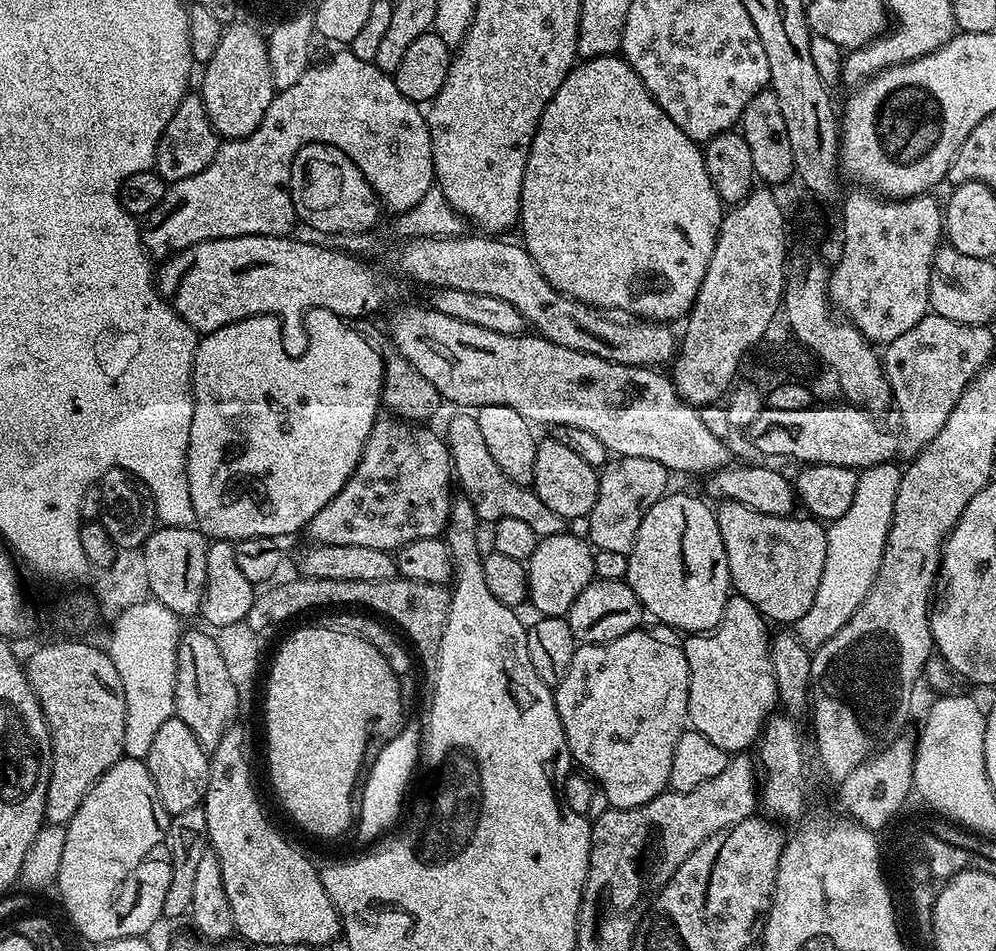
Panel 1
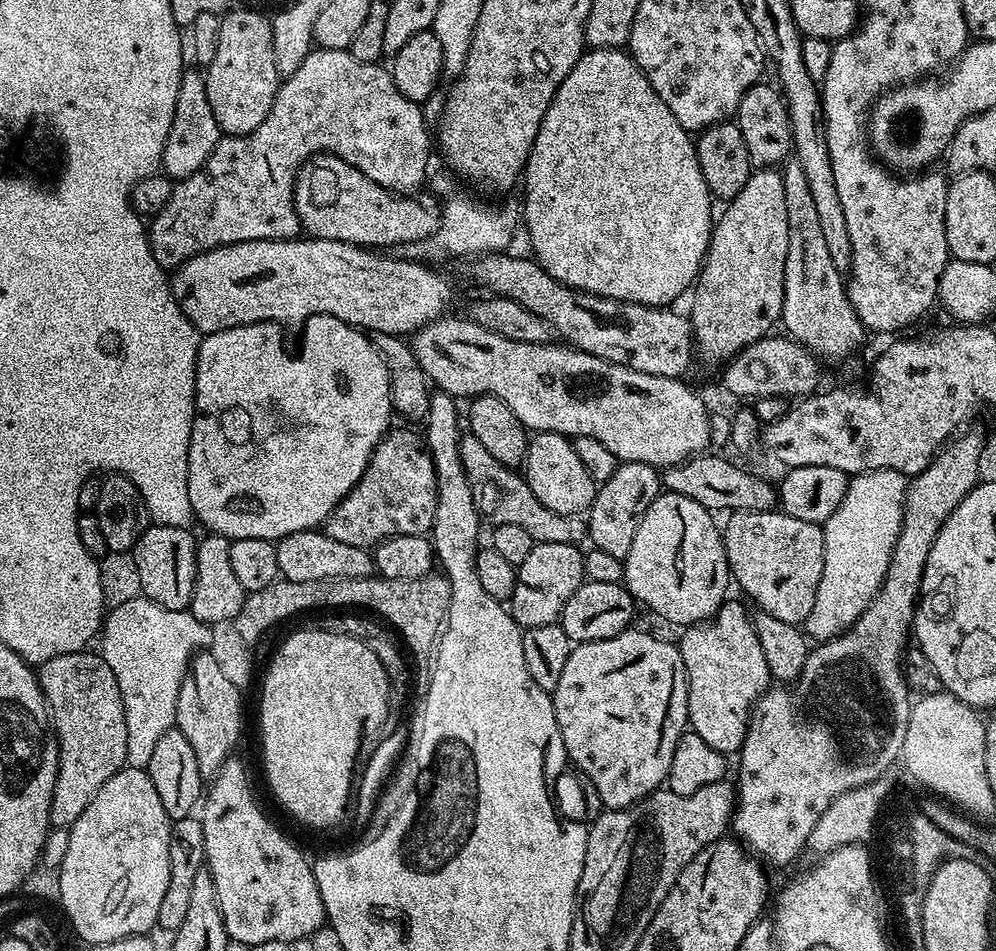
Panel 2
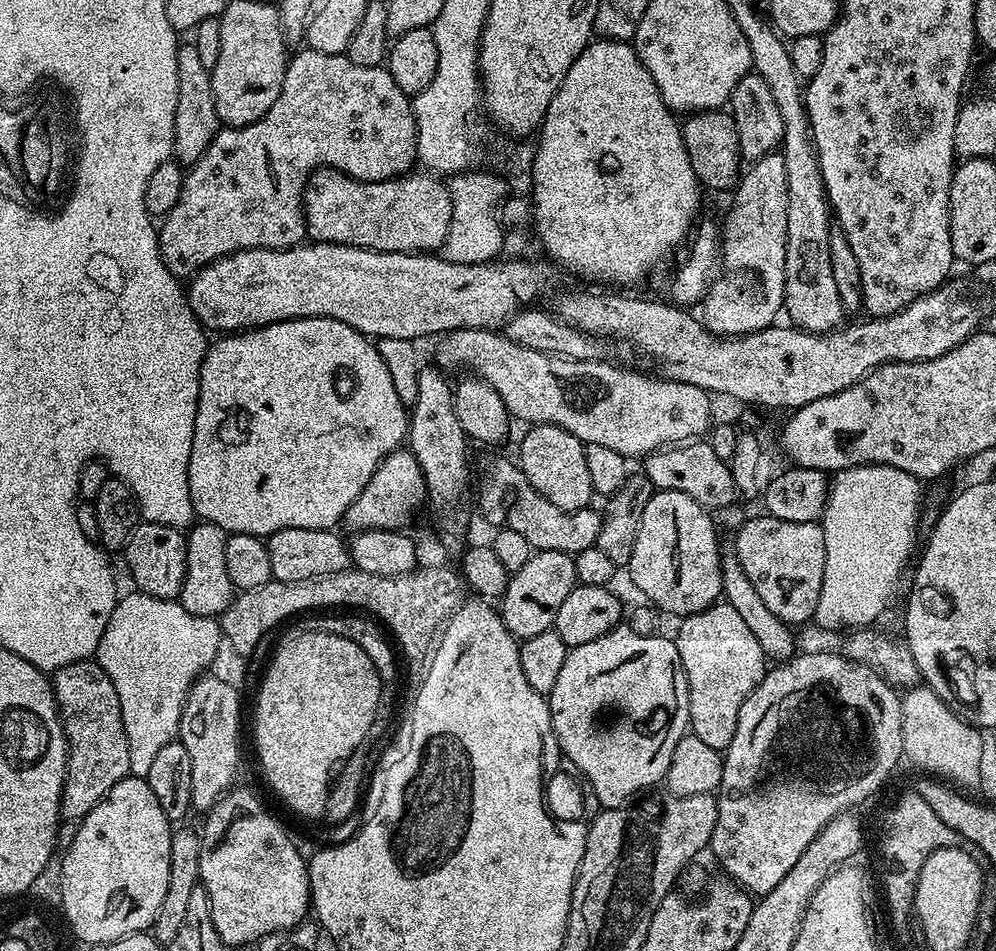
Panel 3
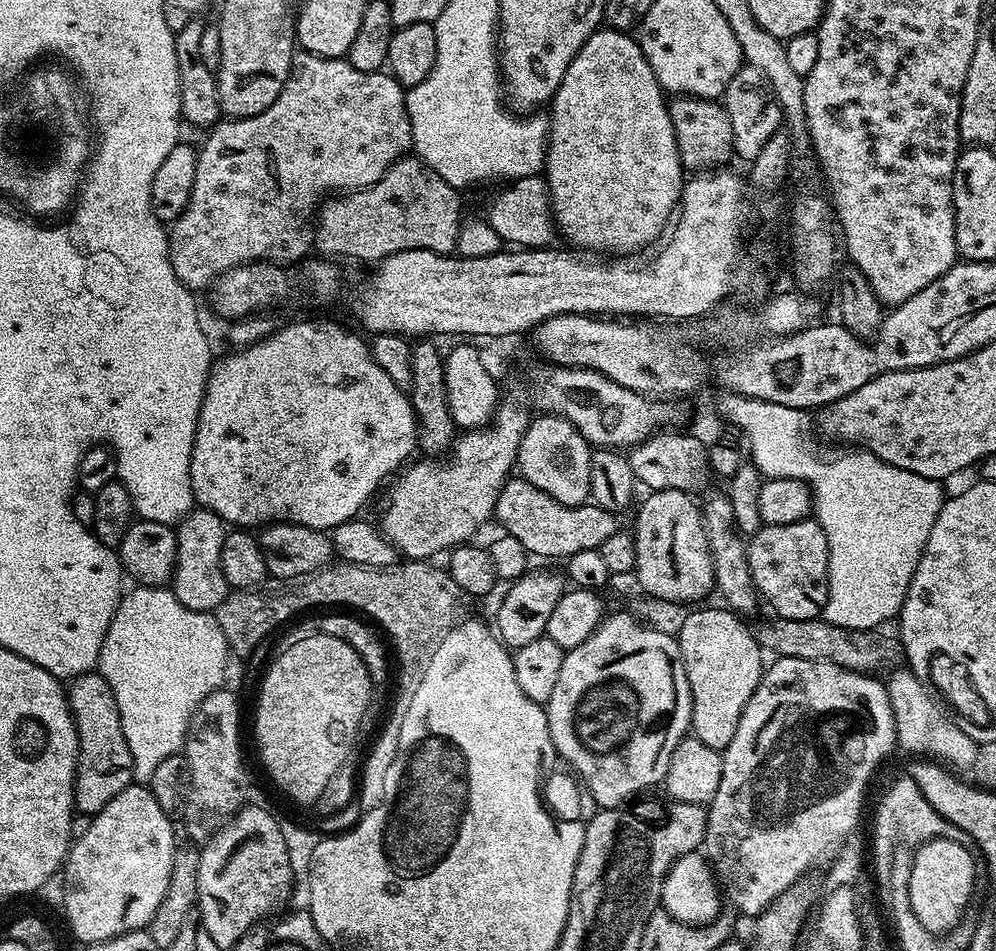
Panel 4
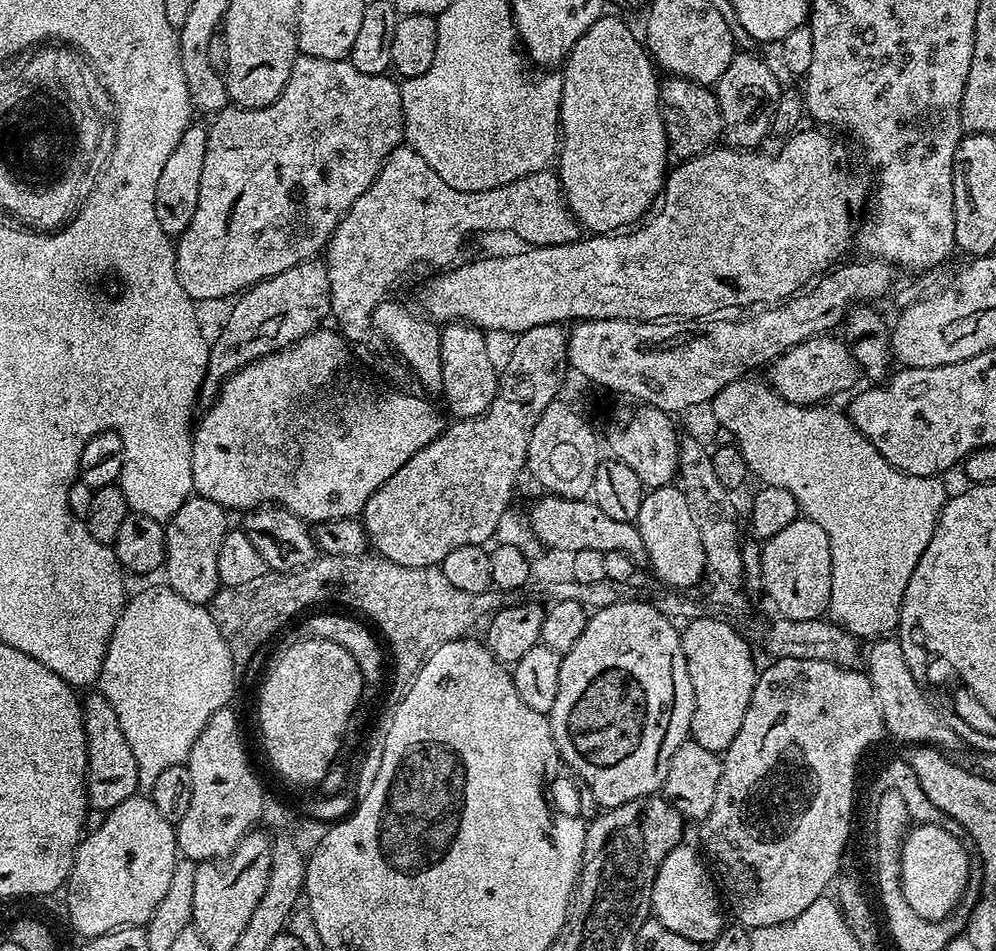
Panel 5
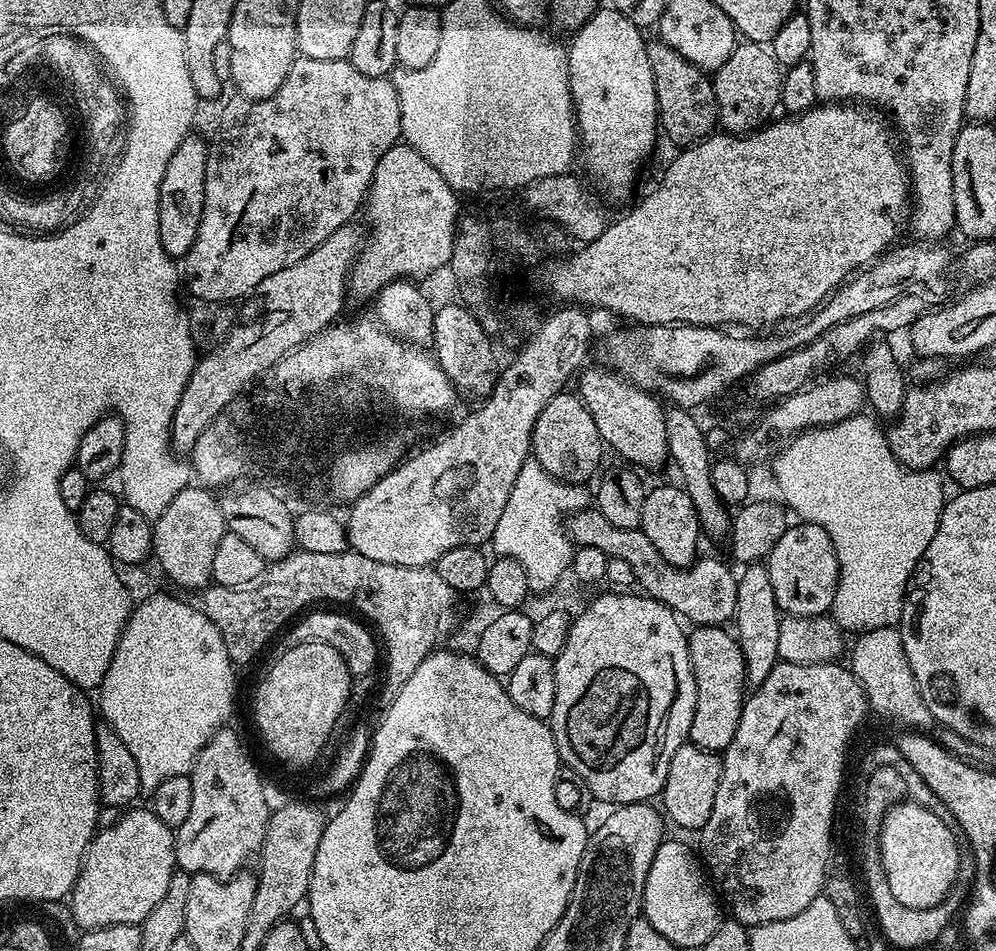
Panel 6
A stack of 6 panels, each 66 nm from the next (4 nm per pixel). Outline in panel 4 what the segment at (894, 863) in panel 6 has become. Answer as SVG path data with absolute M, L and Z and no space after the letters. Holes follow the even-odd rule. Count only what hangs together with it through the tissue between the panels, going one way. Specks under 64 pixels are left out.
M945 838L926 841L916 852L913 858L913 866L910 870L909 898L914 914L926 926L926 930L943 934L951 932L955 924L969 911L968 903L976 892L976 867L974 866L975 855L966 846L960 844L959 839Z

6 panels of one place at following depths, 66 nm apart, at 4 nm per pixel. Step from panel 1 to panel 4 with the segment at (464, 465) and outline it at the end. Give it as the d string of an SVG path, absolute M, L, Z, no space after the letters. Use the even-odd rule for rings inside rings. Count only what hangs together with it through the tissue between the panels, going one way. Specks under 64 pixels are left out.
M510 478L504 483L503 490L498 494L494 520L495 523L498 522L504 527L501 529L507 535L518 538L518 542L522 542L522 546L526 546L526 550L533 557L549 556L552 560L561 559L560 561L578 554L578 550L600 548L602 542L606 542L611 536L615 536L618 531L617 517L613 513L607 512L605 508L601 508L599 504L589 502L578 506L566 506L562 502L554 502L554 498L550 498L550 494L538 490L538 486L526 482L523 478Z

